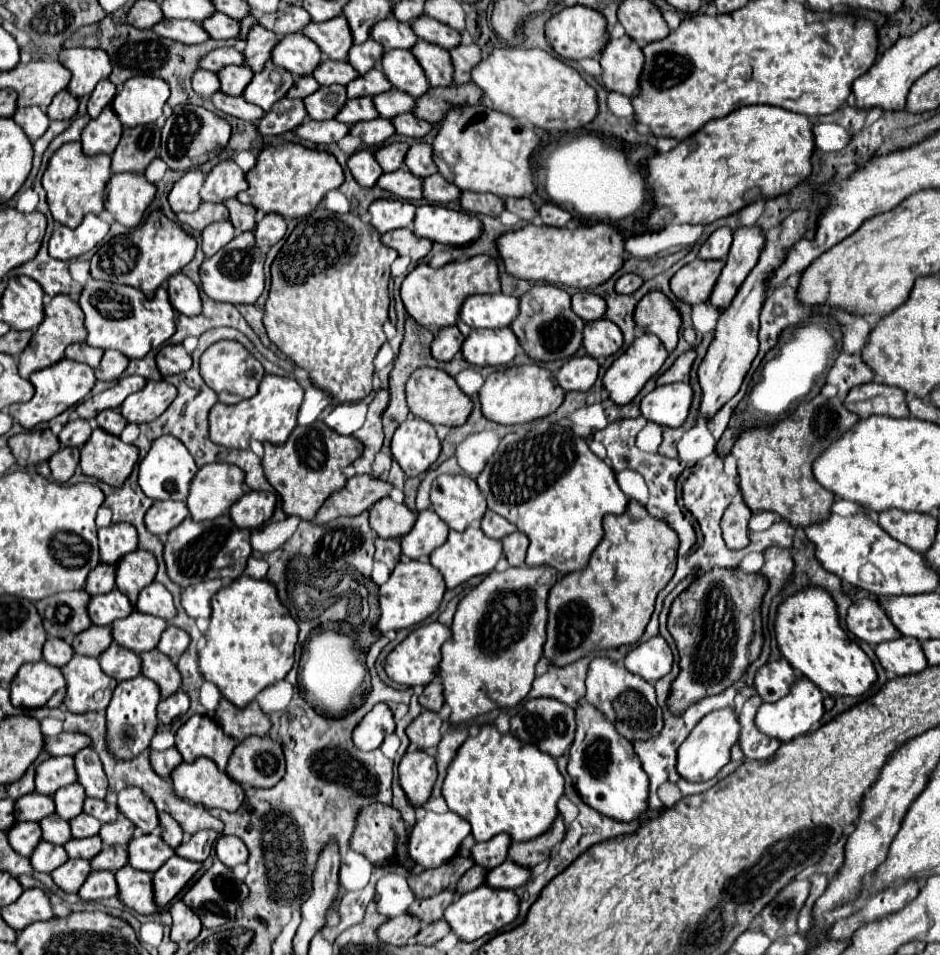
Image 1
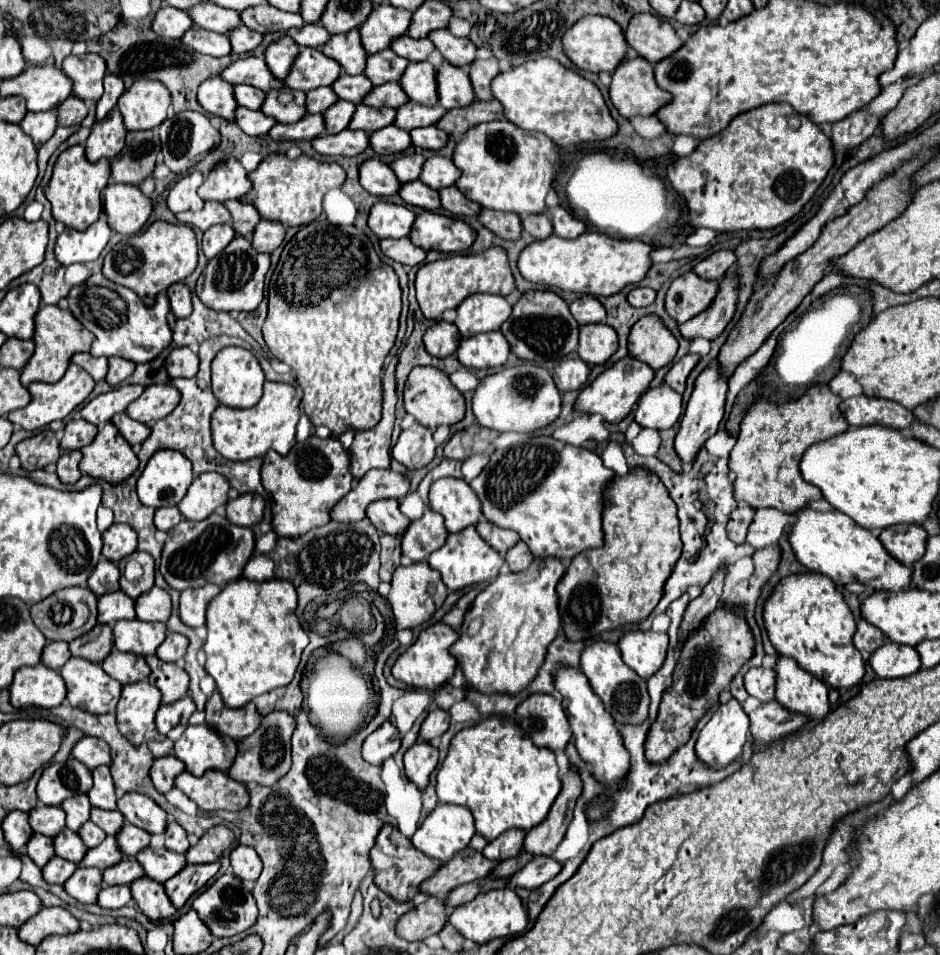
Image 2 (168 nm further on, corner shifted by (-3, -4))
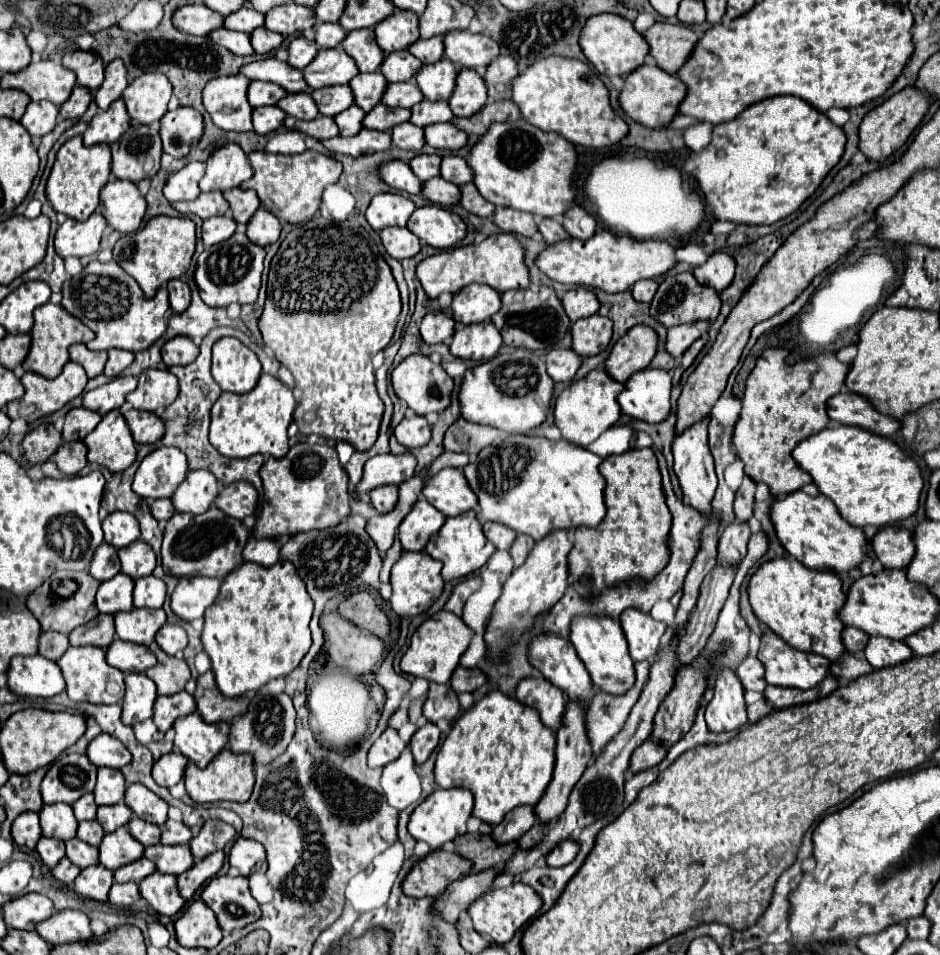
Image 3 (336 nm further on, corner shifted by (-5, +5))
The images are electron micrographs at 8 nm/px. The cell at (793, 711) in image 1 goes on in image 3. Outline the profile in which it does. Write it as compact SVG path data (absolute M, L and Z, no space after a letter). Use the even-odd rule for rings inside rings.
M766 631L762 635L758 657L766 667L768 685L808 691L812 687L818 687L828 675L828 659L814 653L798 651L772 631Z

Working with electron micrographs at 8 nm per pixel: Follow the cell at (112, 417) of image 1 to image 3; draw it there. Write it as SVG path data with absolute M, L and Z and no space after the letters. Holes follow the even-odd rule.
M130 409L124 413L124 419L136 443L156 443L164 435L164 423L154 413Z

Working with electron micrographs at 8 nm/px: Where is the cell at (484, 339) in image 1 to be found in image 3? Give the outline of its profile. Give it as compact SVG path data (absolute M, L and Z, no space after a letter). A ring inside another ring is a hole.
M484 321L478 325L466 325L464 329L454 333L454 341L450 345L450 353L460 359L488 361L502 347L502 335L496 331L492 321Z

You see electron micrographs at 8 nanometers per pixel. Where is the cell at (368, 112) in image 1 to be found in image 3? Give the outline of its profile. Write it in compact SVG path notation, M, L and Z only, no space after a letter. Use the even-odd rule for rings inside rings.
M378 103L370 113L366 113L364 117L364 127L368 129L378 129L378 131L388 131L398 123L404 123L410 119L410 111L408 109L400 109L400 107L388 107Z

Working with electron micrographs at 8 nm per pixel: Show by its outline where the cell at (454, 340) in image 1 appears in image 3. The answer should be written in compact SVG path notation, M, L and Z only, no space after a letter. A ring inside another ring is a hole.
M428 313L422 319L420 325L420 335L428 345L436 345L436 343L450 343L450 339L454 337L454 319L444 313Z

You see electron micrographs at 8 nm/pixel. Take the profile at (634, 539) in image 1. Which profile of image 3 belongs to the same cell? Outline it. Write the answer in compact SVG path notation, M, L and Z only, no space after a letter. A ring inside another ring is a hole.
M630 449L624 455L612 455L606 457L600 465L600 473L606 479L604 489L604 501L606 501L606 517L596 529L580 527L580 531L574 533L576 543L568 555L568 573L570 573L570 585L584 601L594 601L602 595L602 591L614 589L620 583L632 583L642 581L650 583L670 561L670 527L672 527L672 513L666 505L664 489L662 489L662 475L658 471L658 461L652 453L652 449Z

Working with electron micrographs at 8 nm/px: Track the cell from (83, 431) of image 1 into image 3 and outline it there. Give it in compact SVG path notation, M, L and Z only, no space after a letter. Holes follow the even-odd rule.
M76 407L66 413L66 423L62 437L64 441L82 441L88 433L94 431L94 427L102 421L102 417L86 407Z

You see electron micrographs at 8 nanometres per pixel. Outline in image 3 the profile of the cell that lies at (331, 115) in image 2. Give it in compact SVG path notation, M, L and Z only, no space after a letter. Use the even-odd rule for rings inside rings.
M352 105L352 107L344 109L342 113L338 113L334 119L336 119L336 125L340 129L340 135L344 135L344 137L356 135L356 131L360 131L360 127L362 127L360 119L364 119L364 115L366 113L356 105Z

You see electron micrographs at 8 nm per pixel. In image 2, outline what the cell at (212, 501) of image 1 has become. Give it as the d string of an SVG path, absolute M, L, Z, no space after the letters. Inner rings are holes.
M216 472L200 474L190 484L178 510L186 520L204 520L228 502L228 490L230 484L224 476Z

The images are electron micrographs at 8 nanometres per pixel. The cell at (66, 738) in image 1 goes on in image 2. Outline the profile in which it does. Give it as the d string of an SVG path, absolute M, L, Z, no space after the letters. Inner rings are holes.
M84 736L72 750L72 756L76 760L80 760L82 764L86 764L90 770L106 764L112 764L112 756L110 756L110 746L100 740L100 738L92 738L92 736Z

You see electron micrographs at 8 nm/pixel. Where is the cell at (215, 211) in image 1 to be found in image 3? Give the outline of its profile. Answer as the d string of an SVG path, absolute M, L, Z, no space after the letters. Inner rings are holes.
M220 191L200 193L194 201L176 201L172 207L182 215L198 215L200 219L208 219L214 215L224 215L228 211L228 203Z

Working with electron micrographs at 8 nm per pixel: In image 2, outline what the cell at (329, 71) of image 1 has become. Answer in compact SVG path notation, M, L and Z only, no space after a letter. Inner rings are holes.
M342 74L336 82L334 82L334 92L342 98L348 100L352 104L362 104L366 94L374 88L374 84L370 84L370 80L366 80L364 74L360 76L350 76L350 74Z

